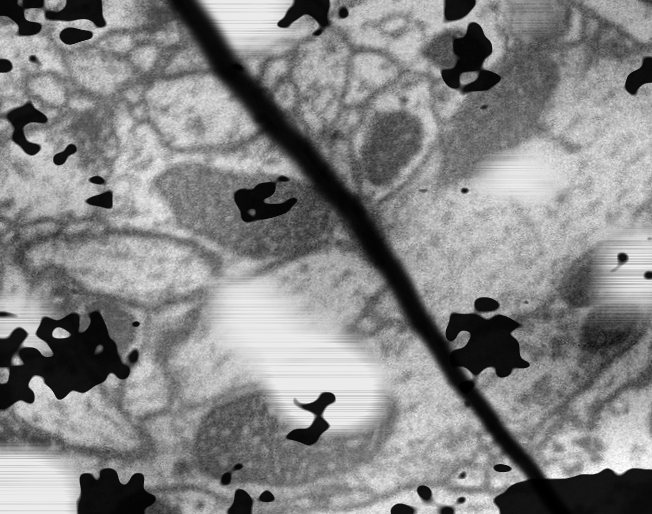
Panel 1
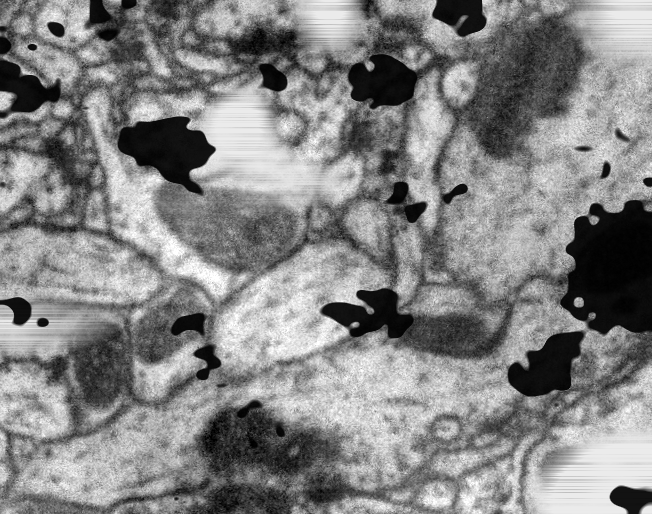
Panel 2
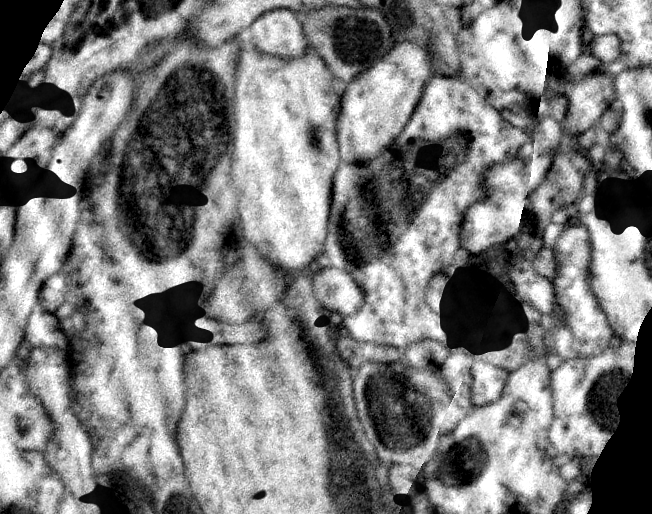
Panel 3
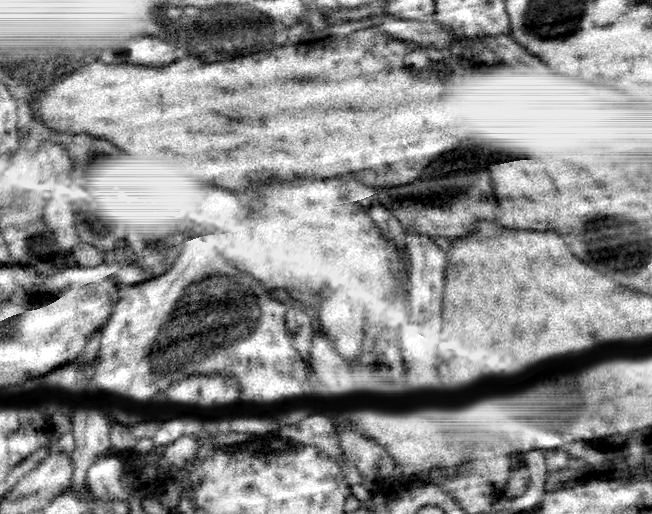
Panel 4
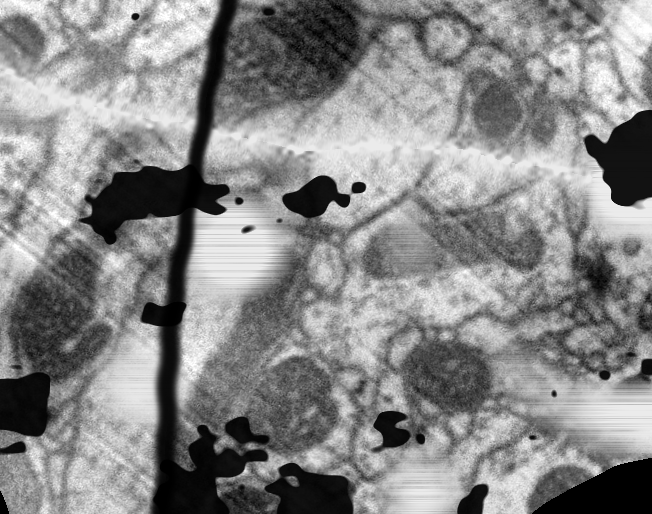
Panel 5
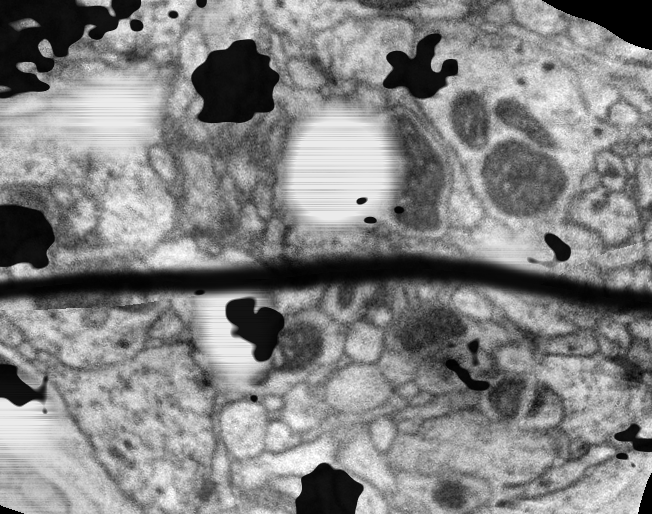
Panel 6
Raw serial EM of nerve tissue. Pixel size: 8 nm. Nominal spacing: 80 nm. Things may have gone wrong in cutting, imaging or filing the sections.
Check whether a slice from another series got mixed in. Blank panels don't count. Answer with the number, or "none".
6

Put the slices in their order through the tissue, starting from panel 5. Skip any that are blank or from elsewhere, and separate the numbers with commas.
5, 3, 1, 2, 4

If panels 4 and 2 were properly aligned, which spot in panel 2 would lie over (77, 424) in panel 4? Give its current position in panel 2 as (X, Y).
(80, 100)

